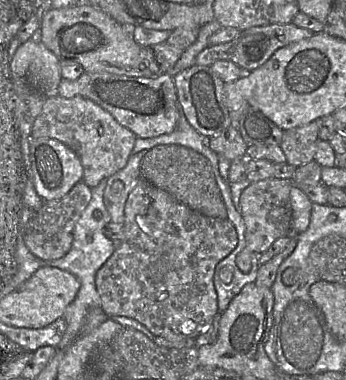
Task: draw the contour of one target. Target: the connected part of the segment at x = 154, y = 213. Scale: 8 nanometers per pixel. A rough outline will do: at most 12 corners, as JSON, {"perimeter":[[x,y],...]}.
{"perimeter":[[142,177],[96,274],[108,317],[167,340],[218,312],[228,218]]}

